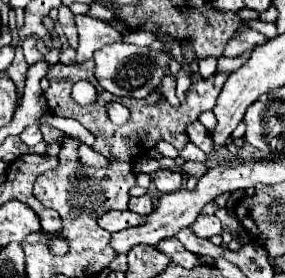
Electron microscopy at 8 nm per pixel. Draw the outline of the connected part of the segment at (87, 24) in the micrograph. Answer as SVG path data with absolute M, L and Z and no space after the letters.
M76 16L76 28L80 36L80 44L76 50L76 62L82 64L86 60L92 60L94 52L98 48L104 48L108 44L114 44L122 40L122 34L116 32L110 24L90 18L90 16Z

